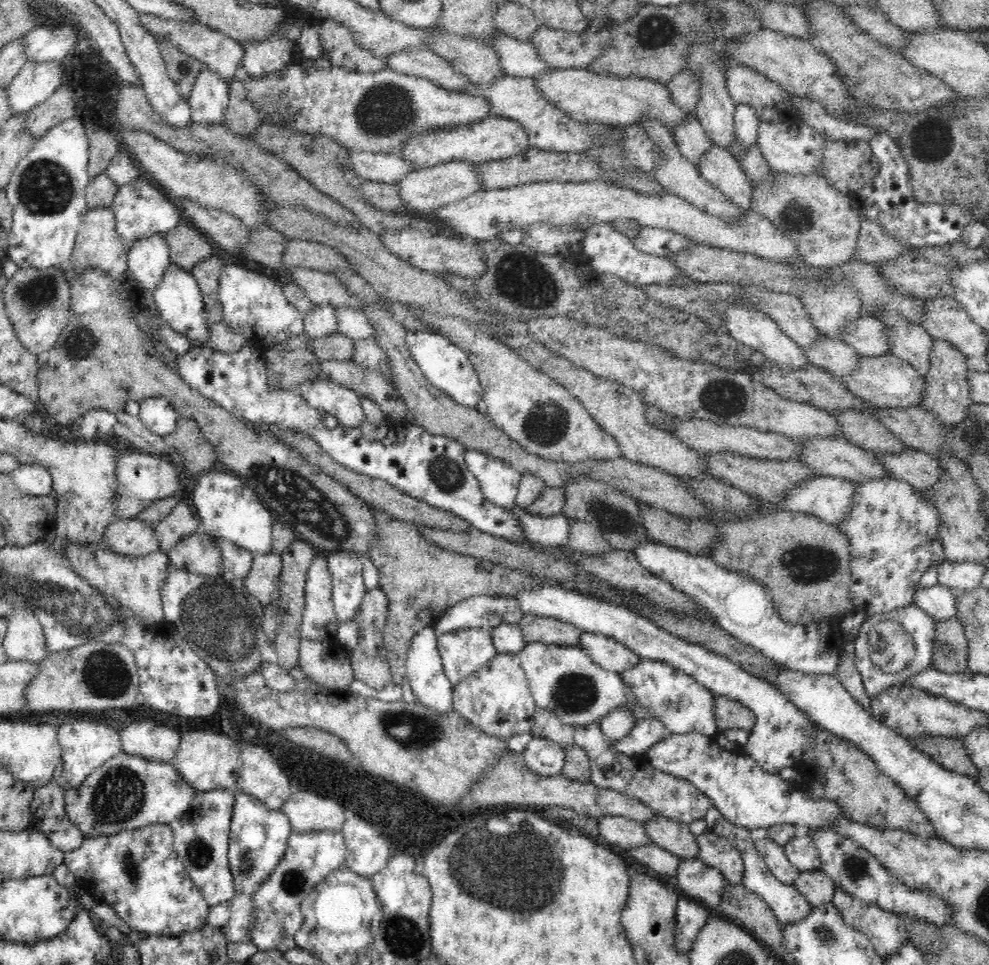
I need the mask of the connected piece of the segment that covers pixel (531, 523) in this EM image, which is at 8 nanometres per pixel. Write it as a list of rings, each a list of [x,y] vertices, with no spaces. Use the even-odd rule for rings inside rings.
[[[525,508],[513,509],[514,515],[520,521],[527,540],[534,545],[547,546],[547,548],[562,548],[568,545],[568,517],[563,513],[556,516],[532,516]]]

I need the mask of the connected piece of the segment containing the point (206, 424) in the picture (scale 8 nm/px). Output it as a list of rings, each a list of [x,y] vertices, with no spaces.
[[[86,269],[71,280],[70,319],[60,333],[57,344],[51,350],[41,353],[38,358],[38,402],[49,412],[52,423],[62,427],[76,427],[84,414],[94,409],[104,409],[115,414],[125,410],[126,403],[132,399],[140,402],[150,397],[164,397],[172,403],[175,411],[194,422],[204,434],[207,445],[215,448],[218,462],[226,464],[234,476],[248,481],[249,487],[263,500],[273,512],[274,520],[286,523],[295,529],[300,541],[326,551],[352,551],[366,555],[370,547],[377,543],[377,526],[373,509],[364,500],[354,495],[336,479],[308,463],[298,451],[276,436],[259,432],[256,426],[236,418],[213,400],[202,396],[184,379],[159,358],[154,341],[146,340],[138,324],[134,322],[132,309],[124,300],[124,291],[114,277],[100,269]]]

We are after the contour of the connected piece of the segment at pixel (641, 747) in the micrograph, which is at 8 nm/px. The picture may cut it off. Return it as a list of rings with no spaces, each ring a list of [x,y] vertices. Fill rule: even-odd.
[[[636,719],[631,733],[615,741],[618,753],[629,757],[643,757],[653,744],[672,734],[658,719]]]

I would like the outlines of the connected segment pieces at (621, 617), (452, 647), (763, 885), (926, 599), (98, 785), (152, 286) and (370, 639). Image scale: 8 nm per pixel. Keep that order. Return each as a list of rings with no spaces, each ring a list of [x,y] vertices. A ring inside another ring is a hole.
[[[542,585],[535,589],[526,587],[517,592],[514,598],[519,602],[523,614],[554,617],[583,631],[605,634],[621,642],[642,659],[664,661],[686,672],[714,694],[740,701],[756,715],[755,725],[751,729],[744,752],[756,760],[766,773],[779,774],[783,768],[794,767],[804,758],[806,746],[816,730],[816,723],[774,685],[751,675],[739,664],[666,632],[648,618],[630,609],[600,600],[596,596],[564,589],[562,586]]]
[[[479,628],[444,633],[437,638],[437,645],[445,675],[454,686],[480,670],[498,653],[491,633]]]
[[[712,806],[711,810],[706,814],[705,820],[708,825],[708,830],[716,832],[716,835],[728,838],[730,842],[734,843],[740,851],[744,861],[744,872],[741,884],[744,888],[747,888],[750,892],[757,894],[764,903],[768,905],[768,908],[772,910],[772,913],[776,915],[782,925],[786,923],[795,923],[802,920],[811,914],[811,906],[806,898],[800,894],[800,891],[792,884],[782,884],[773,874],[770,869],[766,866],[764,858],[759,854],[755,848],[755,842],[750,838],[750,830],[735,826],[734,823],[730,822],[724,817],[720,810]]]
[[[940,583],[933,585],[931,587],[924,587],[923,589],[918,586],[916,592],[914,592],[913,604],[920,607],[924,612],[928,613],[937,622],[944,622],[944,620],[952,620],[952,618],[957,618],[956,616],[956,595],[949,588],[943,587]]]
[[[120,752],[107,762],[94,769],[77,788],[68,788],[65,795],[65,810],[70,822],[88,839],[116,836],[122,832],[149,827],[151,824],[170,824],[174,819],[180,819],[190,808],[195,791],[169,762],[150,761],[144,757],[130,756]]]
[[[158,233],[135,240],[126,256],[127,265],[142,289],[153,293],[158,288],[162,275],[172,264],[169,254],[165,237]]]
[[[379,586],[373,590],[367,590],[357,618],[359,626],[357,645],[350,654],[355,678],[370,688],[374,688],[374,690],[382,690],[391,682],[391,670],[388,664],[387,650],[383,643],[382,631],[387,621],[388,603],[386,593]]]

